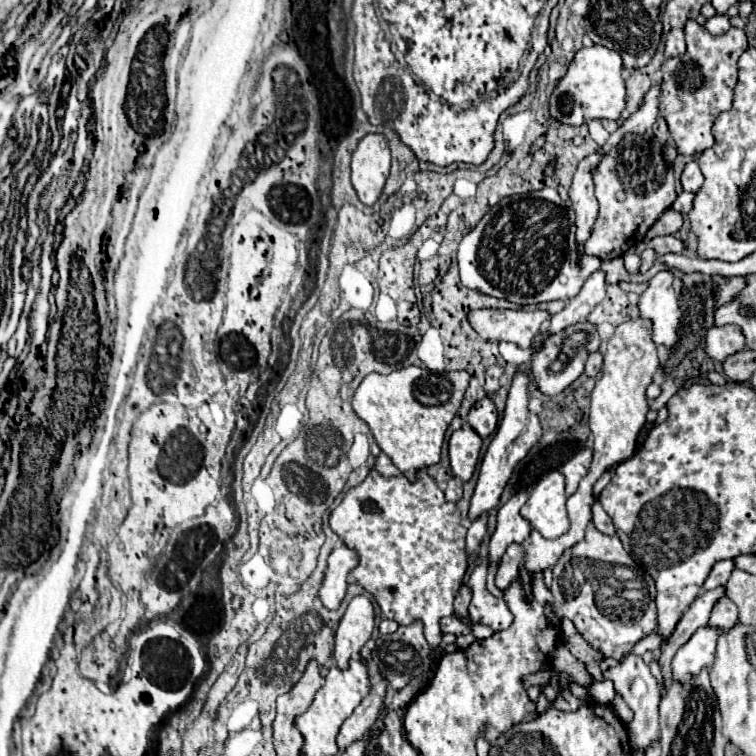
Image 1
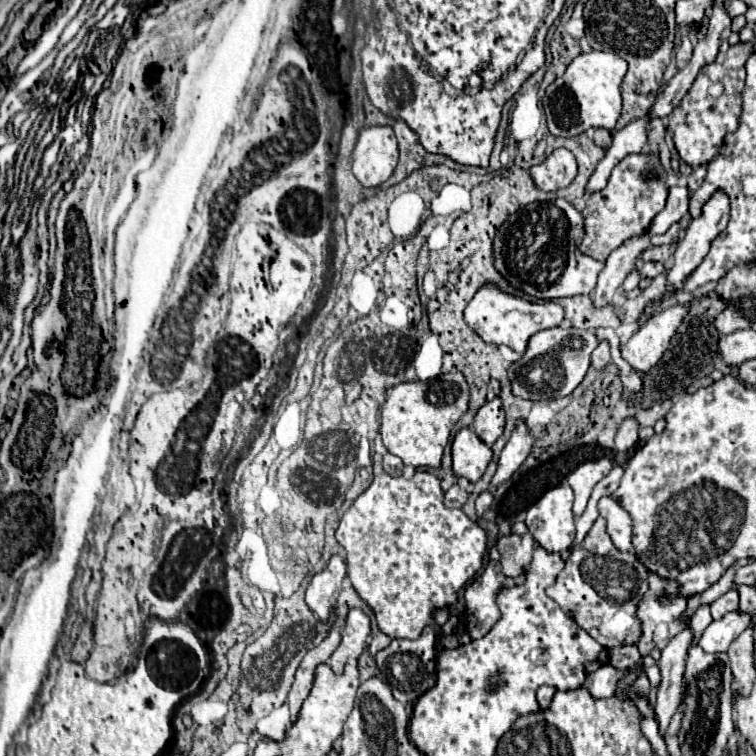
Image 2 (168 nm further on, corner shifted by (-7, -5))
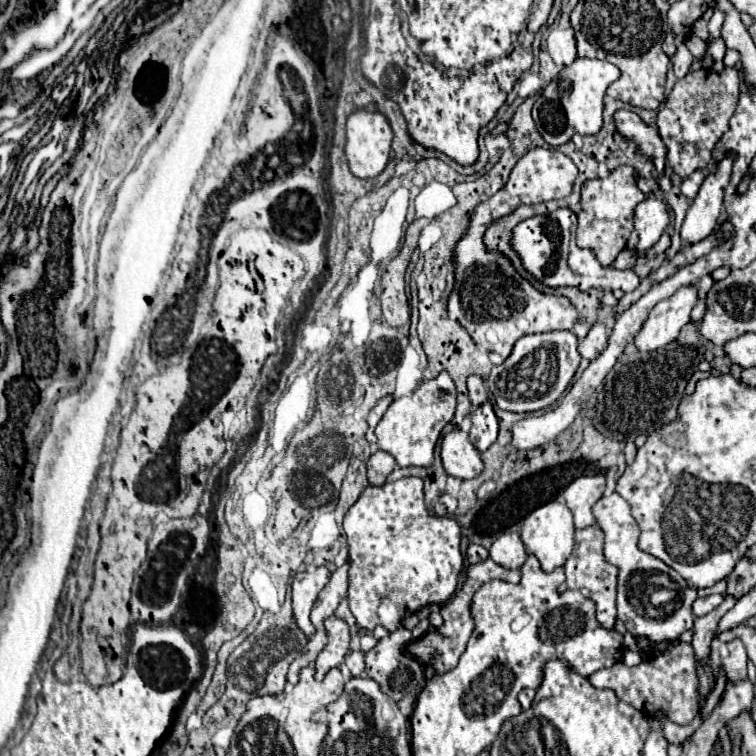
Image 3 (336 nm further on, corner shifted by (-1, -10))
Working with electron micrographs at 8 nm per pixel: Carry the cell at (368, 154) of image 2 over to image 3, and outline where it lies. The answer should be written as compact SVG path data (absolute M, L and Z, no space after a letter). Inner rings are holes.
M354 110L346 120L346 158L352 174L358 178L374 178L388 164L392 144L392 128L382 112Z

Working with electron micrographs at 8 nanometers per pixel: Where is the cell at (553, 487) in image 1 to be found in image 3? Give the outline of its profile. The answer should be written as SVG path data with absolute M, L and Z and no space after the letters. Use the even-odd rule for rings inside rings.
M552 500L540 508L536 508L528 518L522 522L522 542L528 550L528 554L534 554L540 562L540 568L544 572L552 572L554 568L564 566L566 558L574 550L574 522L572 522L572 512L568 506L560 500Z

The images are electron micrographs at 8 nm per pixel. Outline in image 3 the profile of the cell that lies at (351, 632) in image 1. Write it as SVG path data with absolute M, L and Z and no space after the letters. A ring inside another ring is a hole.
M330 616L324 620L324 628L328 634L328 644L316 658L316 680L324 678L330 668L338 668L344 662L346 652L350 650L350 630L344 620Z

